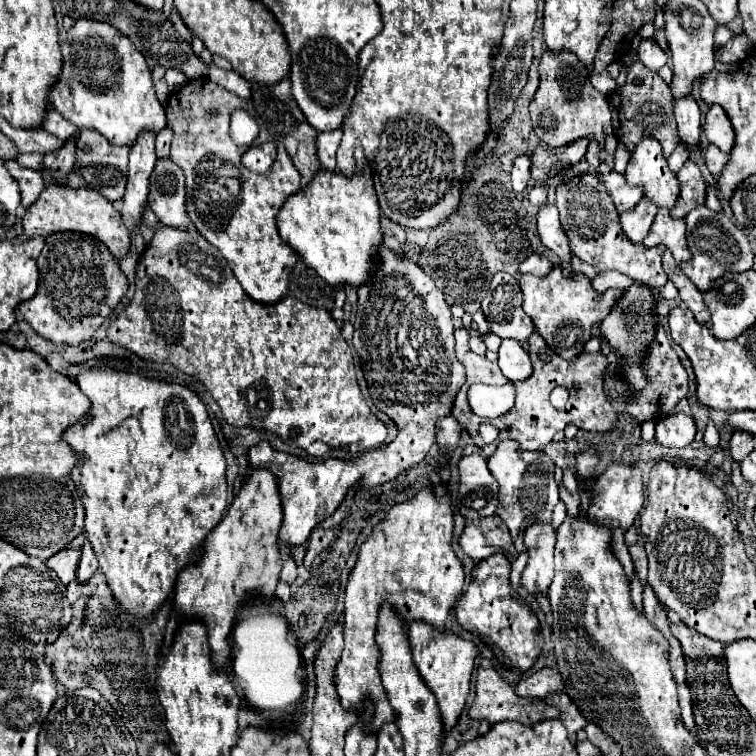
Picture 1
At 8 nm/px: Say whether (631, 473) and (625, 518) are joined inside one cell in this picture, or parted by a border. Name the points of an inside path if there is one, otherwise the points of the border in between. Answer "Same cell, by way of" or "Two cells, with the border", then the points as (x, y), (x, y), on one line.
Same cell, by way of (633, 494)

